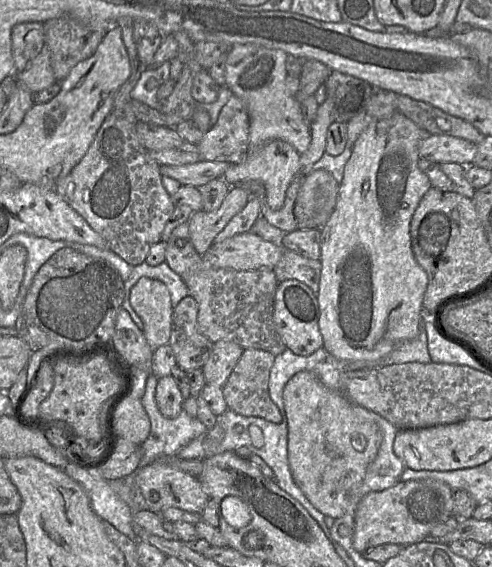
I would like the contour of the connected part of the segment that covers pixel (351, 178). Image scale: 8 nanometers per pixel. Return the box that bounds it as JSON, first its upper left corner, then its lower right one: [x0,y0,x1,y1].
[317,110,432,367]

